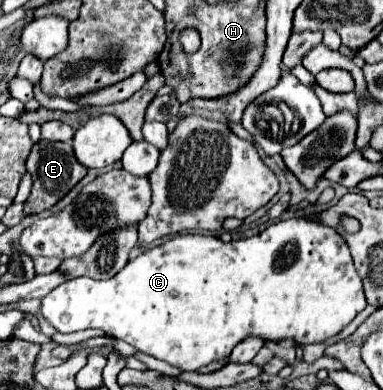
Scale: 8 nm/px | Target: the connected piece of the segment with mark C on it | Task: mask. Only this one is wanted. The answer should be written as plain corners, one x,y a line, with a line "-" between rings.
293,217
269,225
255,237
229,243
213,235
177,235
141,253
111,279
95,281
77,277
65,281
43,297
41,313
59,333
97,327
109,337
131,343
141,353
167,361
183,371
197,371
211,361
227,357
249,335
265,341
291,337
299,345
325,341
347,327
365,305
363,283
343,237
319,221

